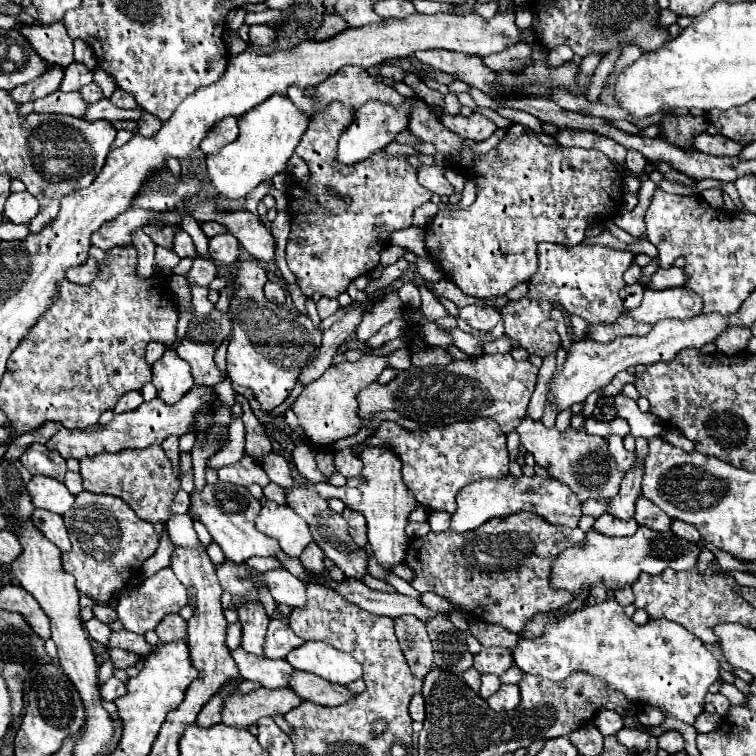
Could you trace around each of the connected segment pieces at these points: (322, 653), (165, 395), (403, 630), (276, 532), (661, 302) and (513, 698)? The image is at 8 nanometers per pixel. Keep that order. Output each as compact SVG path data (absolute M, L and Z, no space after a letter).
M306 642L292 650L286 660L296 670L312 672L336 684L350 684L362 678L362 666L356 658L324 642Z
M166 348L160 362L154 362L152 366L152 384L156 386L160 400L176 404L194 386L194 378L188 362L178 358L172 348Z
M400 616L394 620L396 628L396 638L402 646L402 652L412 668L412 674L420 680L430 672L432 660L434 660L434 650L432 642L428 638L428 632L424 628L424 622L420 622L414 616Z
M266 502L256 518L256 528L276 538L288 556L300 556L302 550L312 542L308 524L290 506Z
M666 288L666 290L646 290L644 300L638 308L626 310L636 322L656 324L664 318L686 320L702 312L702 300L698 294L686 288Z
M502 684L500 690L488 698L488 706L496 712L514 710L520 704L520 688L518 684Z

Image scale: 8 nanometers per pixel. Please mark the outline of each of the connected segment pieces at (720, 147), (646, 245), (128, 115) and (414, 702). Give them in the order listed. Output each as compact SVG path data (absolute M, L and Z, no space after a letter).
M708 132L694 136L692 140L692 148L698 152L706 152L706 154L714 154L714 156L738 156L742 146L738 142L732 142L720 134L712 136Z
M636 240L634 244L628 246L628 250L634 252L634 254L648 254L650 258L656 258L656 254L658 254L658 252L656 252L656 246L654 246L650 240L640 240L640 242Z
M100 100L94 104L88 104L88 110L84 114L84 120L88 122L96 122L96 120L108 120L108 122L120 122L120 120L138 120L140 118L140 110L122 110L116 108L110 100Z
M416 694L410 700L410 716L412 716L412 720L422 720L424 718L424 698L422 698L422 694Z

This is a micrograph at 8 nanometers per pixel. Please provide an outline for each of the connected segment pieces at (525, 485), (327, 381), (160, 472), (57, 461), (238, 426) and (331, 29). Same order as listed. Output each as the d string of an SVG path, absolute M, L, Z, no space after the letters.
M506 476L506 478L490 478L490 480L480 480L480 482L468 484L456 496L456 504L458 504L456 512L450 516L450 532L456 532L456 534L476 530L478 526L482 526L484 522L488 522L492 518L506 518L520 510L540 514L550 524L562 524L562 526L570 526L570 528L576 528L576 524L582 516L582 512L580 512L582 502L572 494L572 490L568 490L566 484L552 480L552 478L544 480L540 476L534 476L534 478Z
M406 348L396 350L388 356L376 356L376 354L364 354L358 362L346 362L338 366L330 366L328 372L324 372L320 378L316 378L312 384L304 386L302 394L294 400L292 410L298 418L298 424L304 432L304 438L308 444L314 448L328 448L336 440L352 436L360 430L360 420L358 420L358 402L356 402L356 392L374 382L382 374L384 368L392 367L397 370L410 368L410 352Z
M148 446L144 450L122 450L120 454L96 454L80 460L80 474L84 482L84 490L94 494L112 494L128 502L132 510L156 524L168 522L174 504L174 496L180 490L180 480L172 470L172 462L166 456L162 446Z
M30 444L26 448L26 452L20 456L20 462L26 466L26 470L30 474L50 476L60 482L64 482L64 476L68 472L66 460L60 458L60 454L56 454L56 450L50 450L44 444Z
M238 416L230 422L228 434L230 434L230 442L222 450L218 450L212 458L208 458L206 470L210 470L210 468L220 470L222 466L234 464L242 458L242 454L244 454L244 422L242 422L242 416Z
M326 14L326 18L322 20L320 30L316 32L316 38L318 38L318 40L322 40L322 38L332 38L332 36L340 34L340 32L346 30L346 28L348 28L348 24L346 24L340 16L328 16L328 14Z

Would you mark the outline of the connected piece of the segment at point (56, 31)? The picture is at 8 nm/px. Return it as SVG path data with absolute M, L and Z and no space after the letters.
M62 22L52 24L52 26L32 24L32 26L22 26L18 30L28 38L28 42L32 42L34 50L46 62L52 62L54 66L62 66L62 68L74 62L72 38L66 34Z

